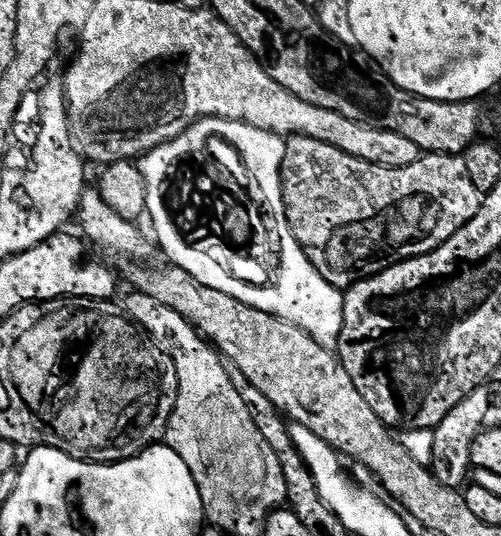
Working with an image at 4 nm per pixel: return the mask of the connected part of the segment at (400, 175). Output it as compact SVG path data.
M305 136L287 137L286 158L282 162L282 194L280 198L284 200L286 218L290 222L290 230L294 234L294 238L300 243L303 259L312 264L314 270L318 274L322 274L322 278L326 278L326 282L330 282L330 286L341 290L347 290L351 284L376 276L390 266L401 264L403 260L413 260L438 250L438 246L442 246L447 240L454 238L454 234L458 234L458 230L462 230L462 226L466 226L475 218L482 203L482 194L476 189L474 182L470 182L470 174L466 171L463 155L443 156L441 152L434 152L421 155L420 160L413 162L411 166L387 168L370 162L362 162L362 158L354 158L350 154L338 150L338 146L326 146L326 142L318 142L318 138L306 138Z

